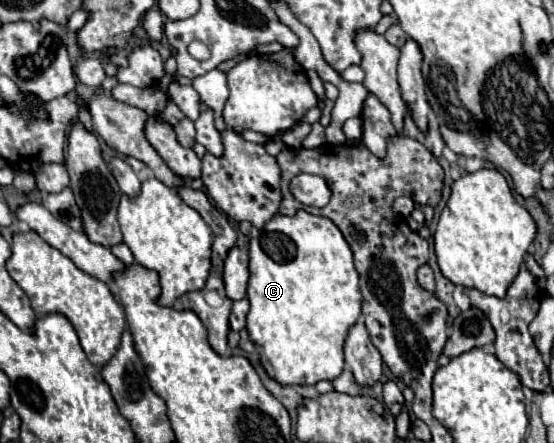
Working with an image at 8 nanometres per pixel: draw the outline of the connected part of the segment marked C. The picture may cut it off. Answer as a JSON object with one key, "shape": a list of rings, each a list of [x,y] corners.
{"shape":[[[298,211],[294,217],[286,217],[286,215],[274,215],[268,225],[264,225],[260,229],[258,235],[252,235],[250,239],[250,247],[248,247],[248,253],[250,253],[250,281],[248,281],[248,301],[250,301],[250,311],[248,311],[248,323],[246,323],[246,329],[248,329],[248,337],[250,341],[258,347],[260,351],[260,363],[262,367],[266,369],[266,373],[276,379],[278,383],[282,385],[314,385],[322,379],[328,379],[328,381],[334,381],[342,369],[344,369],[344,339],[348,335],[348,329],[358,321],[360,317],[360,301],[362,301],[362,295],[360,295],[360,289],[358,289],[358,271],[354,267],[354,261],[352,261],[352,251],[346,243],[346,239],[342,237],[340,229],[328,219],[328,217],[318,217],[318,215],[310,215],[306,211]]]}

